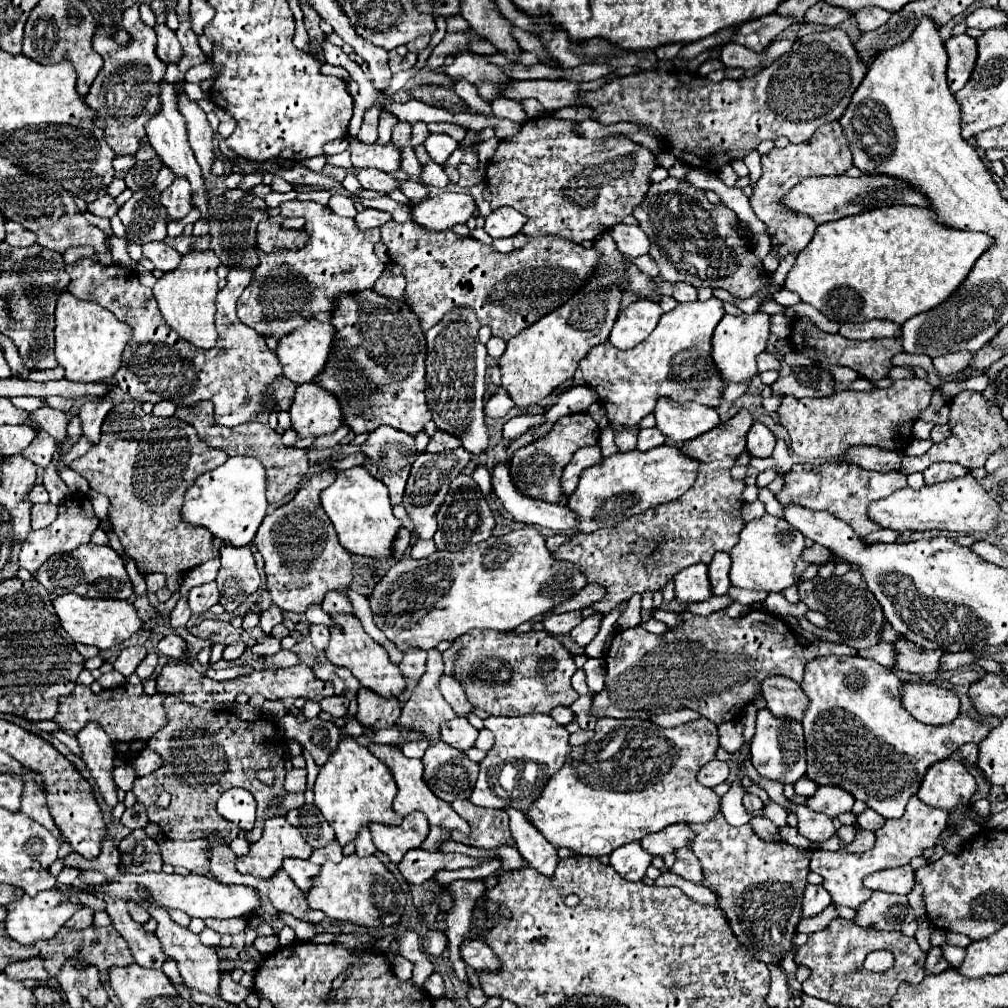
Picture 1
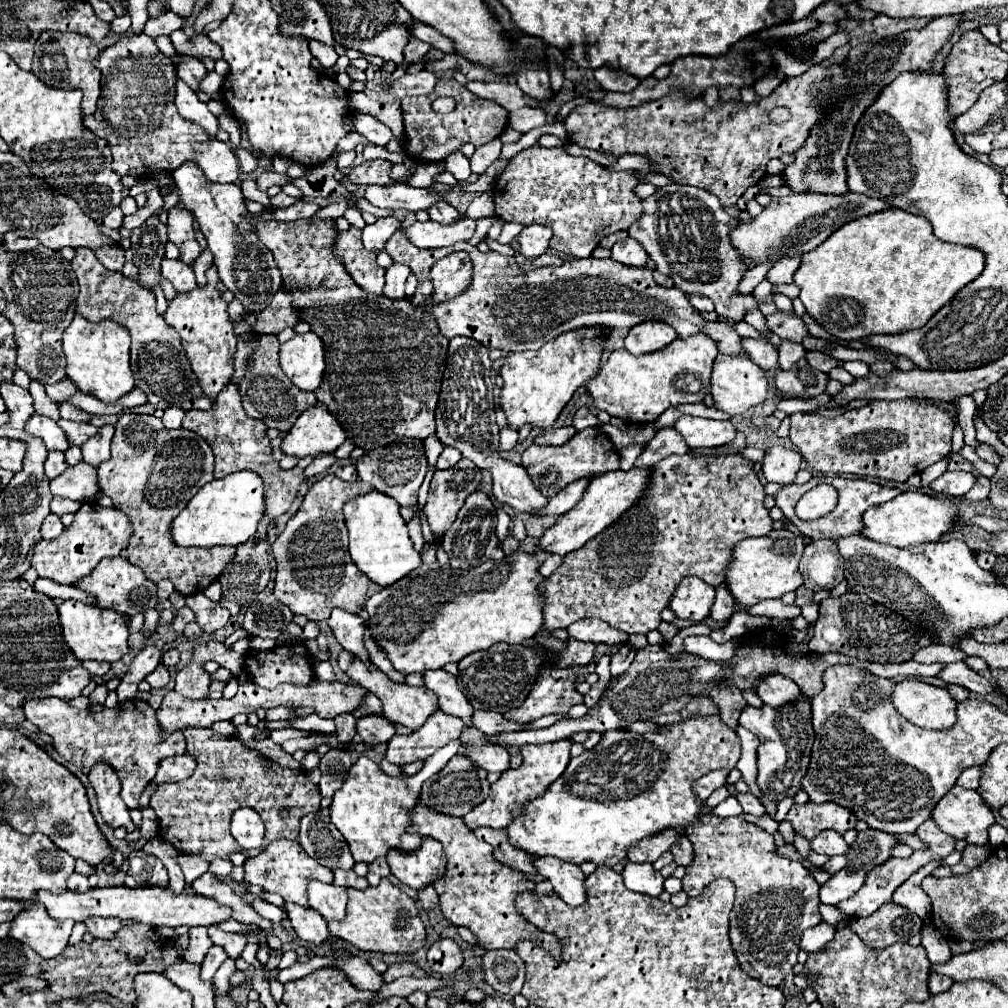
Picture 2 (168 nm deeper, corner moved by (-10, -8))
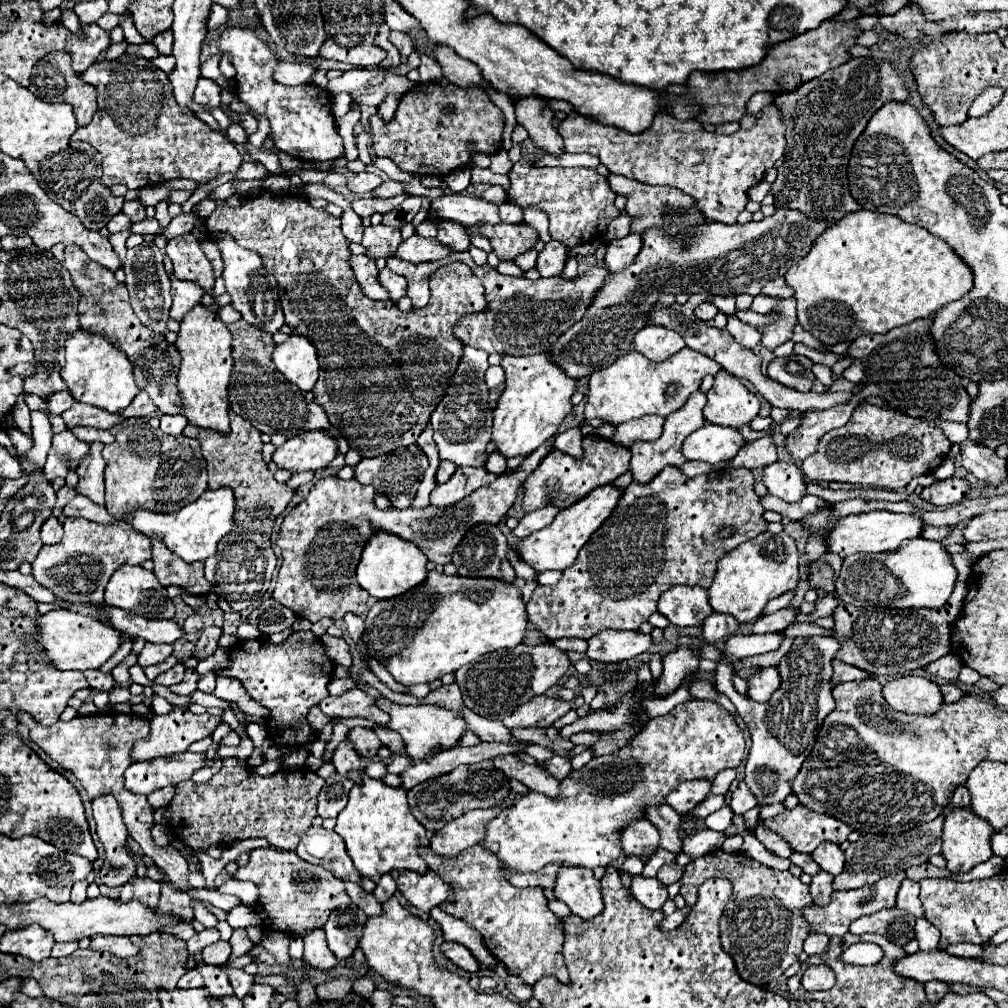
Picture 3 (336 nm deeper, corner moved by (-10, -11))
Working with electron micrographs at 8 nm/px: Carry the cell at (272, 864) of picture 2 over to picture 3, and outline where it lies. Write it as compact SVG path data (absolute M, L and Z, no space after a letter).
M257 848L249 854L249 864L239 868L233 878L251 880L259 886L259 904L263 908L261 920L263 920L265 930L281 930L281 932L289 932L289 934L303 934L305 930L311 930L311 928L323 928L331 910L345 908L347 904L351 904L351 900L349 900L349 896L343 888L343 880L335 878L331 872L327 872L325 876L315 876L317 872L319 870L315 870L311 864L301 860L297 856L297 852L285 852L285 850L277 850L277 848Z

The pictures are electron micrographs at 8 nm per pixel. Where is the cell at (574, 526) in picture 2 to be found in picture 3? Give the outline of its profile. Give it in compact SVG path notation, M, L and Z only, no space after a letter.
M607 484L603 488L595 488L595 492L587 494L587 498L575 502L571 508L561 510L555 522L551 522L547 528L533 532L529 538L521 540L517 546L519 556L535 568L535 572L545 572L545 570L565 570L569 568L581 546L589 540L589 536L611 516L613 508L617 506L623 490L615 488L613 484Z

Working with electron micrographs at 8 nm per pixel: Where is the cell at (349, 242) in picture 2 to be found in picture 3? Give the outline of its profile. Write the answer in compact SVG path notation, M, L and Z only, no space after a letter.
M359 254L359 256L351 256L349 258L349 264L355 272L355 278L359 282L359 286L363 288L363 294L373 298L373 300L387 300L387 290L379 284L377 280L377 266L375 266L375 260L367 258L365 254Z

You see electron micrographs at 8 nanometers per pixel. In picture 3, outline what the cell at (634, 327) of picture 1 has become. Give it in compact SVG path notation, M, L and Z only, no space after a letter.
M647 324L645 328L641 328L633 340L633 348L655 362L667 360L683 346L685 346L685 340L675 330L667 330L655 324Z

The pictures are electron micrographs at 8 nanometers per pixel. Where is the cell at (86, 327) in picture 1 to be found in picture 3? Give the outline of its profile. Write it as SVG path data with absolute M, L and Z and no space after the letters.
M83 328L69 334L65 340L65 360L67 362L61 370L61 378L67 382L67 388L77 402L85 402L115 414L121 408L127 408L139 394L139 388L133 380L131 362L127 360L123 350L119 350L101 334L93 334Z

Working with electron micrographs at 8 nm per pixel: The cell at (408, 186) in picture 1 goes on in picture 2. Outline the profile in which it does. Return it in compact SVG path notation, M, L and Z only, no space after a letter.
M435 203L431 209L429 209L429 215L433 221L445 225L445 223L453 223L453 221L459 221L459 217L463 217L455 207L451 207L449 203Z

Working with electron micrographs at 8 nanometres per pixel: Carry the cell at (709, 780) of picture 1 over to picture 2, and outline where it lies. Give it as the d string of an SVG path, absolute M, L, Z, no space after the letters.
M711 771L703 777L699 777L693 785L695 795L699 797L699 801L705 801L717 787L723 787L727 783L727 771Z

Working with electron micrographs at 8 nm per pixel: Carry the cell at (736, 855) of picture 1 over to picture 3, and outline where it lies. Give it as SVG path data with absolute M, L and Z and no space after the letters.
M725 850L709 852L685 866L681 896L689 906L697 900L697 888L707 878L723 876L733 882L733 896L721 916L721 944L723 950L735 960L737 972L743 980L765 986L777 980L803 952L803 940L811 926L803 912L813 904L809 886L795 878L789 870L773 870L745 854L729 854Z

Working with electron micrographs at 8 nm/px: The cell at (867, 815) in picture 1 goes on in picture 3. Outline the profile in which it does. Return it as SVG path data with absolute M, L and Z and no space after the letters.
M903 880L899 892L897 892L897 908L911 912L915 918L923 918L923 904L919 898L919 884L913 880Z

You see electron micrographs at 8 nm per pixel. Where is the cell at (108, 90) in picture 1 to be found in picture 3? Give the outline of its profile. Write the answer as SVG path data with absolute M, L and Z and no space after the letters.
M123 54L117 60L101 60L87 68L81 78L87 84L97 88L99 108L93 120L77 128L73 140L89 142L95 150L103 154L103 184L127 184L129 188L143 188L161 184L173 178L189 178L199 184L205 184L223 174L237 174L239 166L243 164L243 156L239 148L219 130L211 130L205 122L201 122L193 112L191 116L183 116L179 108L175 108L175 98L171 96L171 82L169 76L155 68L151 60L143 56Z

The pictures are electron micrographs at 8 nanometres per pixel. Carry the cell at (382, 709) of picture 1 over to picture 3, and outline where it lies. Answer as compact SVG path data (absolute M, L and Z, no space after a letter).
M353 728L349 732L349 740L355 744L355 750L361 756L375 756L381 748L381 742L371 728Z

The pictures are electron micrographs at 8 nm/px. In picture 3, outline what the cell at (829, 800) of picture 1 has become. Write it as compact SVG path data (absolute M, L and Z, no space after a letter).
M801 804L793 810L785 810L775 818L765 820L763 824L783 836L795 852L805 854L811 854L821 842L841 844L851 832L845 822L827 814L813 812Z

